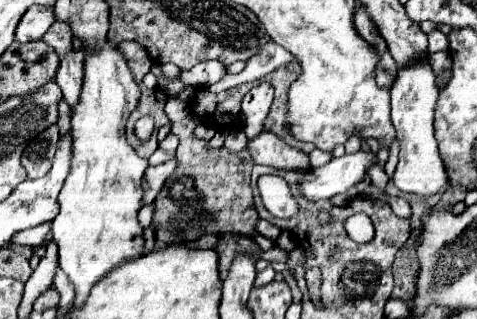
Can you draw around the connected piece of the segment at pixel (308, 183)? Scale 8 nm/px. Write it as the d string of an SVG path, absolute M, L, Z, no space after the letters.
M372 152L344 154L342 158L332 158L320 168L310 168L300 178L300 194L308 200L328 200L340 192L346 192L356 182L362 180L366 168L372 164Z

